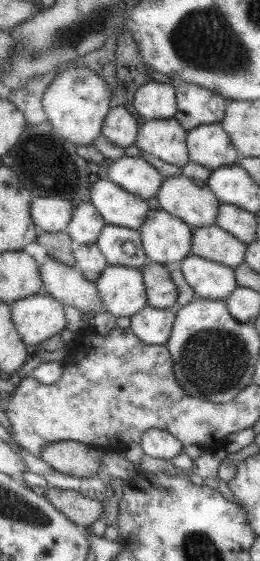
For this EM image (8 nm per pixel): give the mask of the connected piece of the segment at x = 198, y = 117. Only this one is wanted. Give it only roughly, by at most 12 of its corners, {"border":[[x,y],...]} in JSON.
{"border":[[184,83],[174,119],[186,132],[220,123],[227,100]]}

